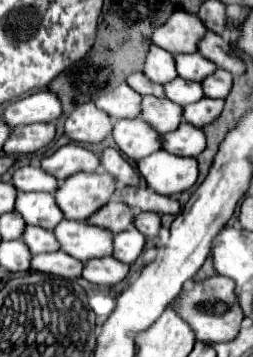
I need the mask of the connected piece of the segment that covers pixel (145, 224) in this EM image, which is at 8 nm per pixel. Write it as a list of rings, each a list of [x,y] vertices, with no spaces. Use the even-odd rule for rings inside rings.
[[[140,212],[134,216],[134,226],[144,236],[158,236],[160,232],[160,216],[154,212]]]

